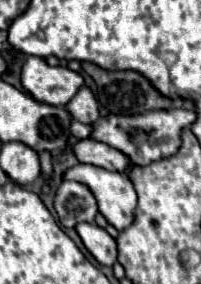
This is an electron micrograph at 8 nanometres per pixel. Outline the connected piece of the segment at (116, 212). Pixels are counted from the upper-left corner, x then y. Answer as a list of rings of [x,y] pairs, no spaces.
[[[77,164],[69,168],[63,178],[85,184],[97,198],[99,212],[117,230],[123,230],[133,222],[137,194],[131,180],[121,176],[121,172],[109,172],[91,164]]]

